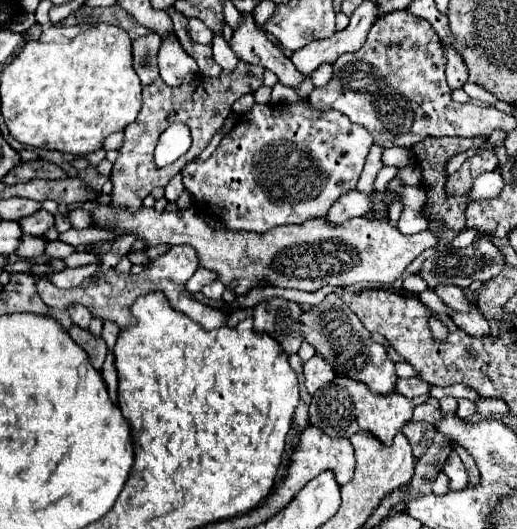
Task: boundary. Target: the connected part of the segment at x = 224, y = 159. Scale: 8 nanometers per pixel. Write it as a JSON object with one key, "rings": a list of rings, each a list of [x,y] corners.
{"rings":[[[305,99],[283,105],[253,105],[249,113],[237,119],[235,129],[221,139],[205,163],[193,159],[185,165],[183,185],[195,197],[195,207],[203,215],[221,219],[227,229],[265,233],[279,225],[325,217],[343,193],[357,187],[371,145],[373,137],[365,127],[355,125],[339,111],[317,111],[317,107]]]}

